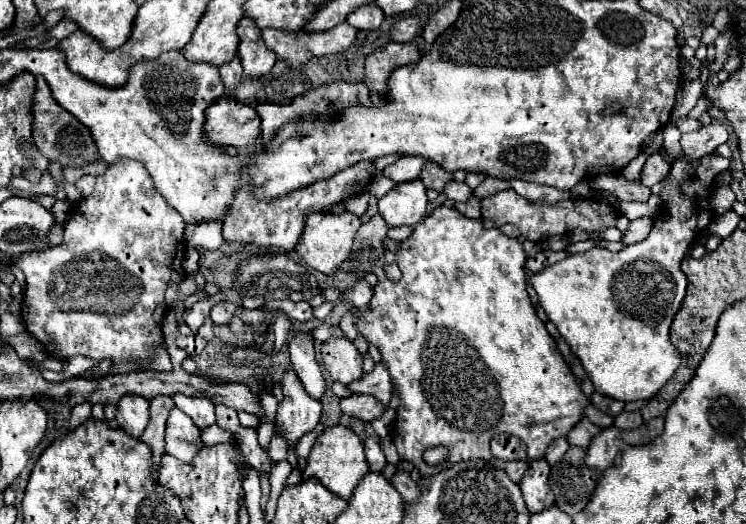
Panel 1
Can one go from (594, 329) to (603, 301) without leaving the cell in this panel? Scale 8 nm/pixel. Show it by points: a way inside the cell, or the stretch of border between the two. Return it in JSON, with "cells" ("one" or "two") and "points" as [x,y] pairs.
{"cells":"one","points":[[596,331],[610,312]]}

